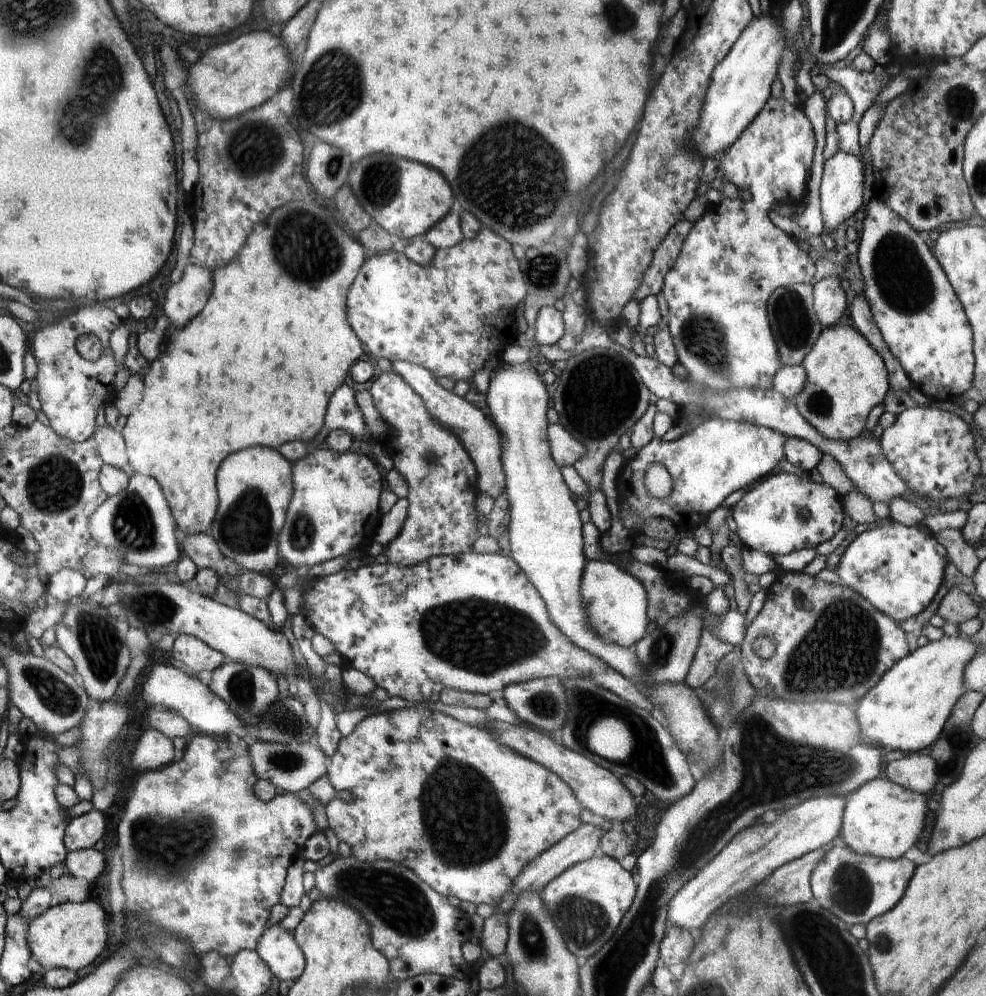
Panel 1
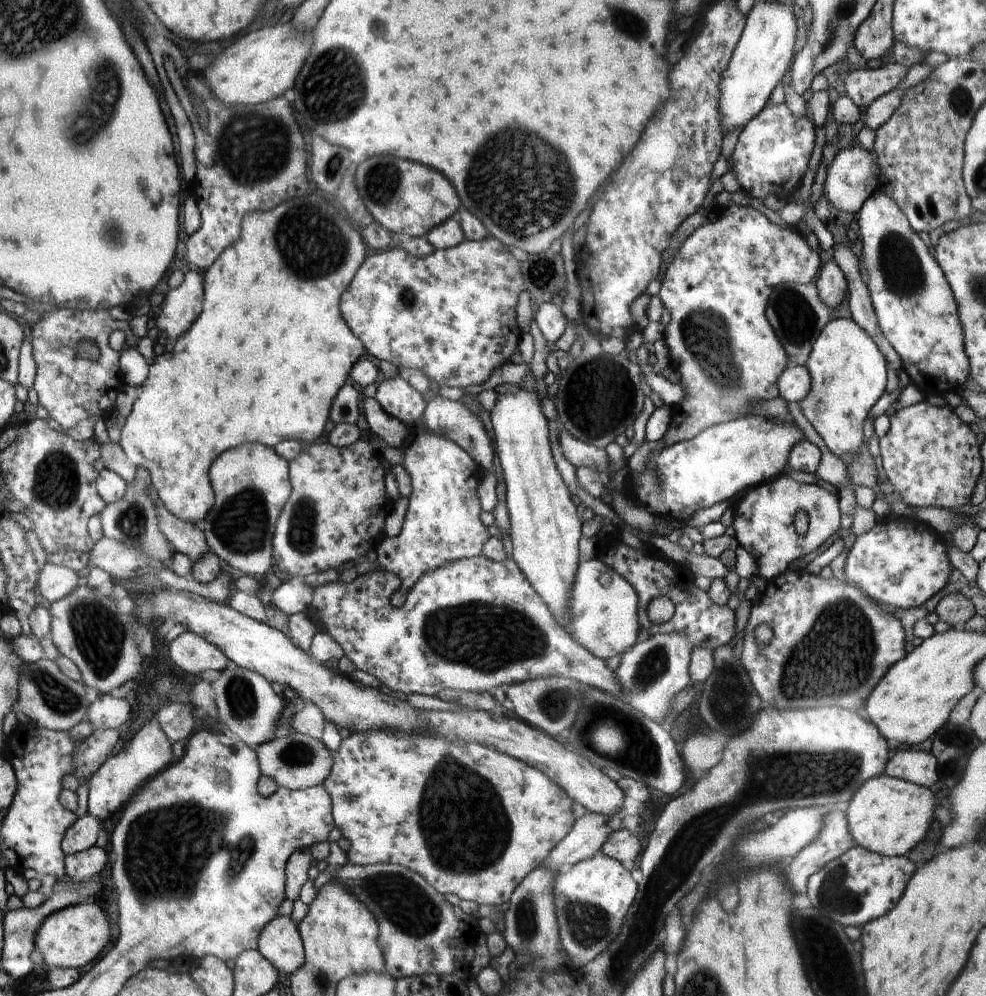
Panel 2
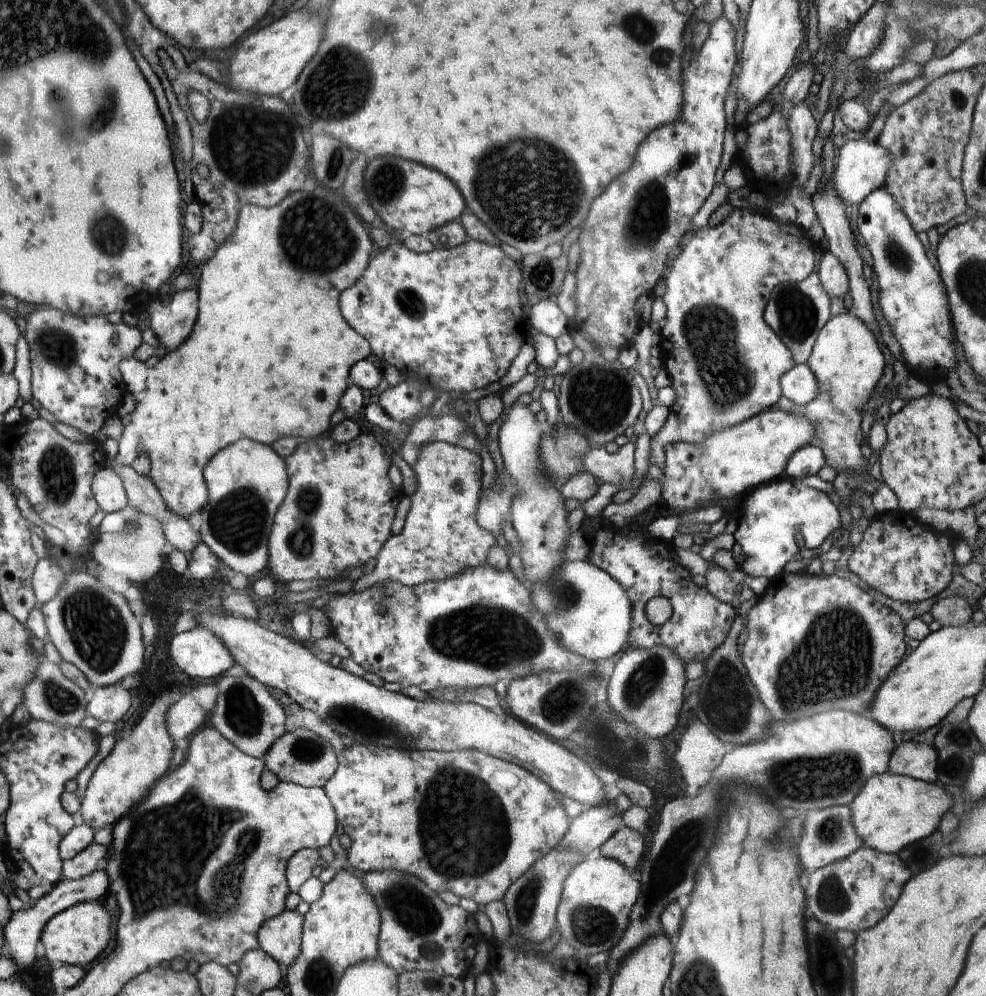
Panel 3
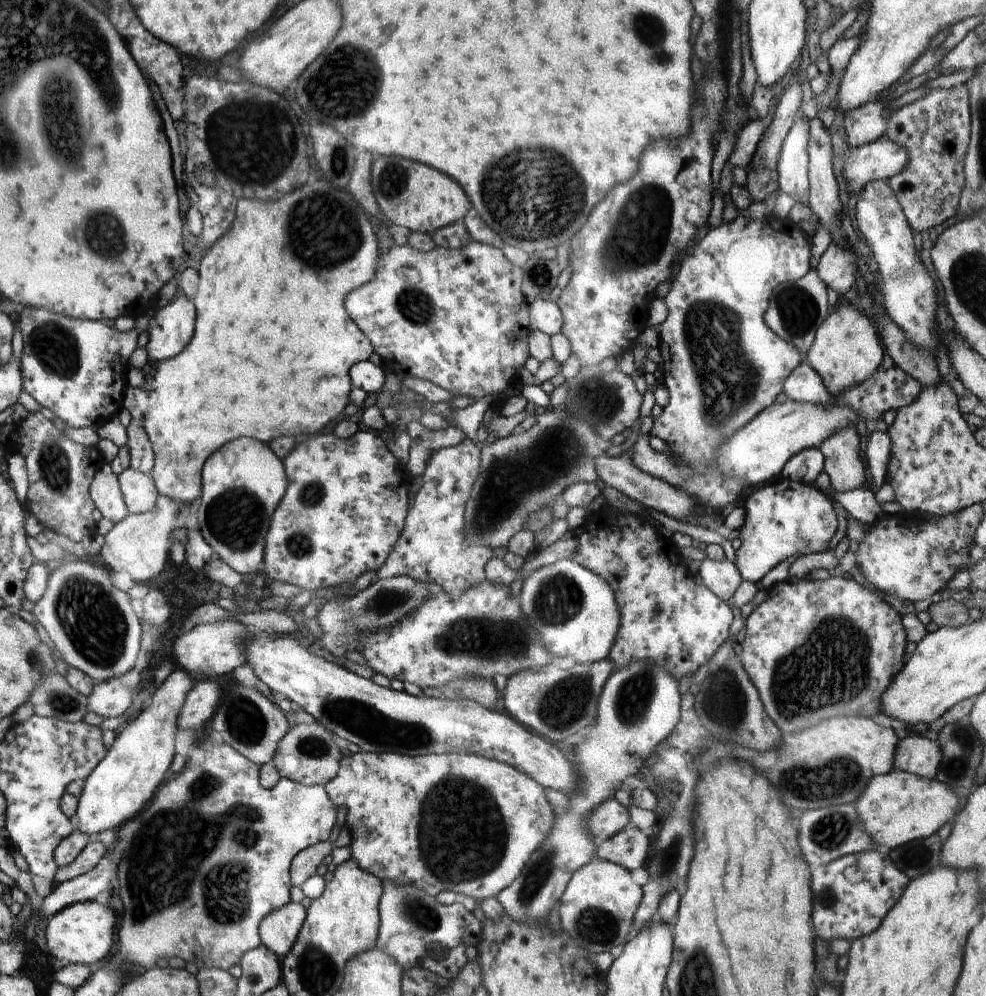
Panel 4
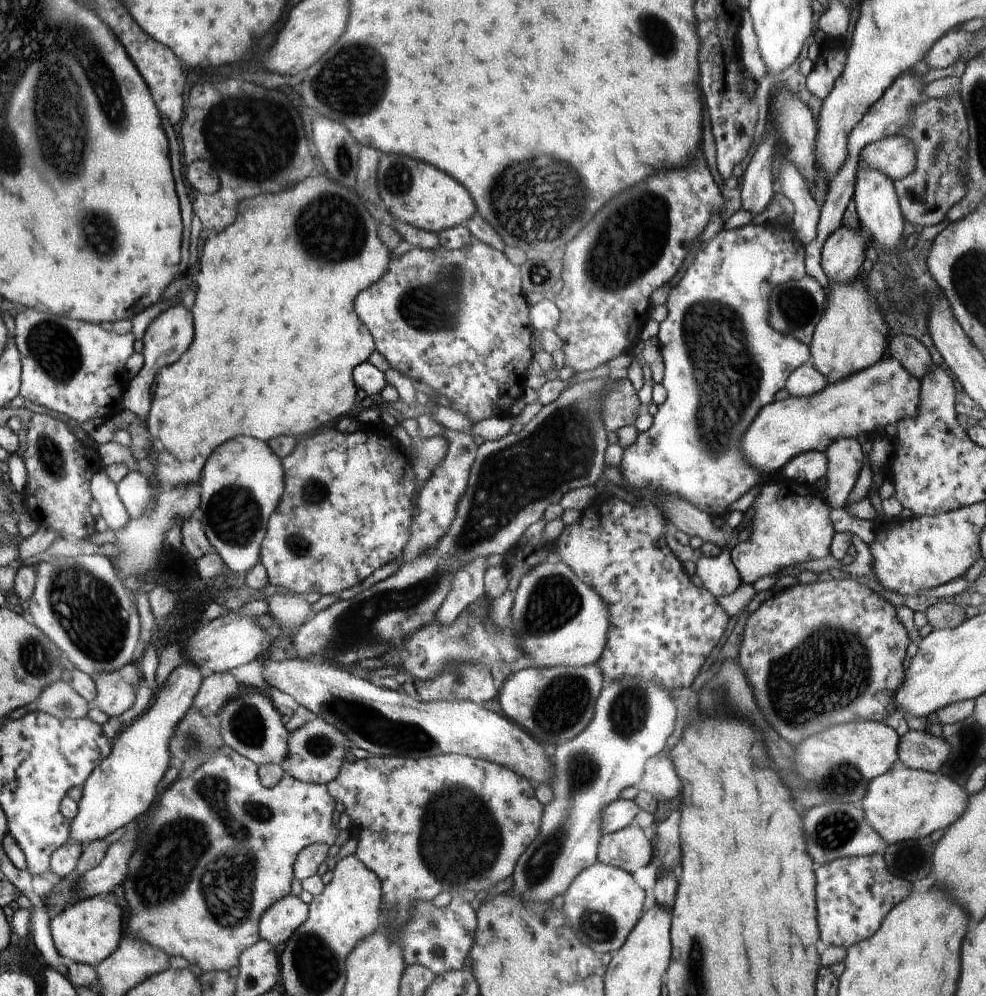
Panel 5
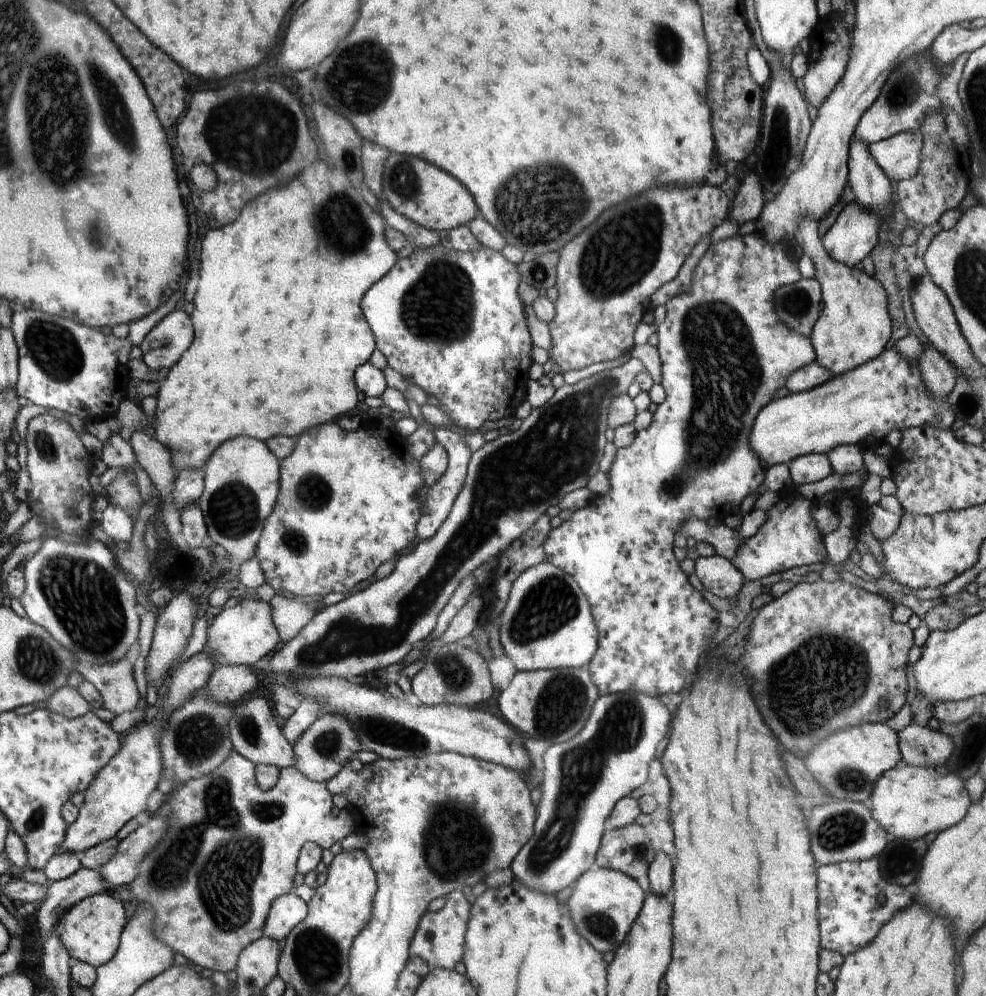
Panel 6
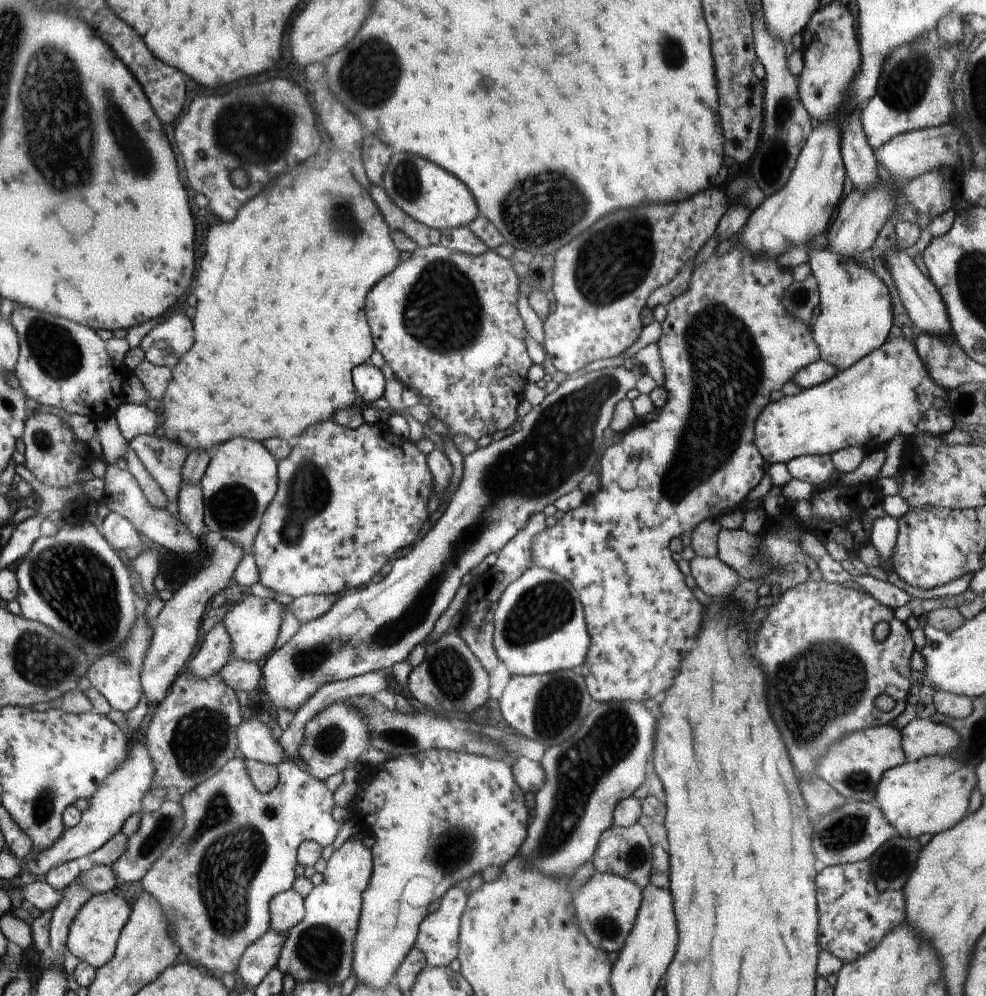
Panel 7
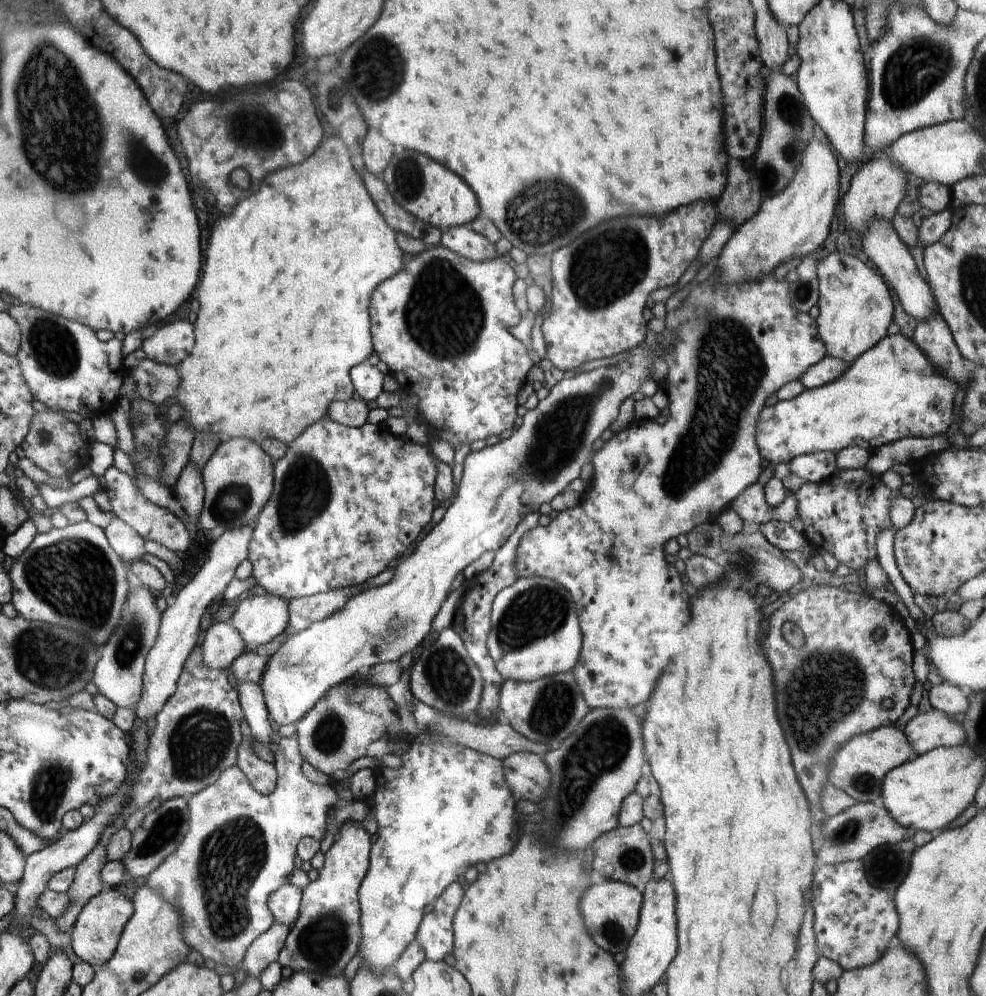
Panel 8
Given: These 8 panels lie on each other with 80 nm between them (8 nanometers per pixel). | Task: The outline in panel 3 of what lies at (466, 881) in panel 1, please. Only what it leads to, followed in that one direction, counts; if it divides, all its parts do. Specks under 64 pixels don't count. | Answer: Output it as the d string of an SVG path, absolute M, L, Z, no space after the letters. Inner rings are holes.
M354 743L344 748L337 757L337 769L332 778L323 786L334 807L337 821L344 826L344 832L352 840L347 850L348 864L356 872L373 873L388 869L408 873L418 877L434 892L451 890L462 898L470 898L476 904L488 904L492 900L503 900L512 882L520 878L537 858L544 856L552 847L560 842L569 825L567 814L555 796L555 792L535 774L517 764L499 759L498 757L466 749L461 751L400 751L370 745Z

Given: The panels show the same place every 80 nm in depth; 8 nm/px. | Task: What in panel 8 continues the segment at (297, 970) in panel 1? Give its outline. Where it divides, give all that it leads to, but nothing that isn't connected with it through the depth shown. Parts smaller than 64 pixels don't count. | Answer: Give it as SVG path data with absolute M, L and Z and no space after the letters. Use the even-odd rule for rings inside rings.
M288 881L286 885L282 885L280 889L270 894L267 905L273 914L273 919L290 928L299 917L301 902L301 888Z

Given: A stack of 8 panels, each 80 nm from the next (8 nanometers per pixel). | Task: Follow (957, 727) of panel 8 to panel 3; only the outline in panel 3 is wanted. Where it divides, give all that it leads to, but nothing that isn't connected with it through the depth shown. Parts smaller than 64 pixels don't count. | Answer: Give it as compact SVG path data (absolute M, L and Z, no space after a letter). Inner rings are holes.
M907 741L892 751L887 772L934 783L936 769L937 750L934 746Z

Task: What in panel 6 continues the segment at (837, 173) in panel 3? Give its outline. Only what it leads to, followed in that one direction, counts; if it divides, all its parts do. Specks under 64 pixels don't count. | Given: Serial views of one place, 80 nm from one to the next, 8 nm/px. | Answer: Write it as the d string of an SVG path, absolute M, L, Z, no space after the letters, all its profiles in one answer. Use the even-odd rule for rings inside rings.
M918 132L898 133L869 145L878 166L889 180L901 181L916 176L922 158L923 136Z

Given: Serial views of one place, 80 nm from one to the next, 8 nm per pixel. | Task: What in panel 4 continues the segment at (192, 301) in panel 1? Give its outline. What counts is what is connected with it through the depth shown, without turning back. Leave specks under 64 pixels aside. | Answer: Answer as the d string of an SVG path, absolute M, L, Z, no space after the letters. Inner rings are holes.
M180 296L167 306L156 308L147 320L149 340L144 348L147 350L149 362L142 369L144 378L146 368L152 363L174 358L186 348L194 334L196 310L186 296Z

